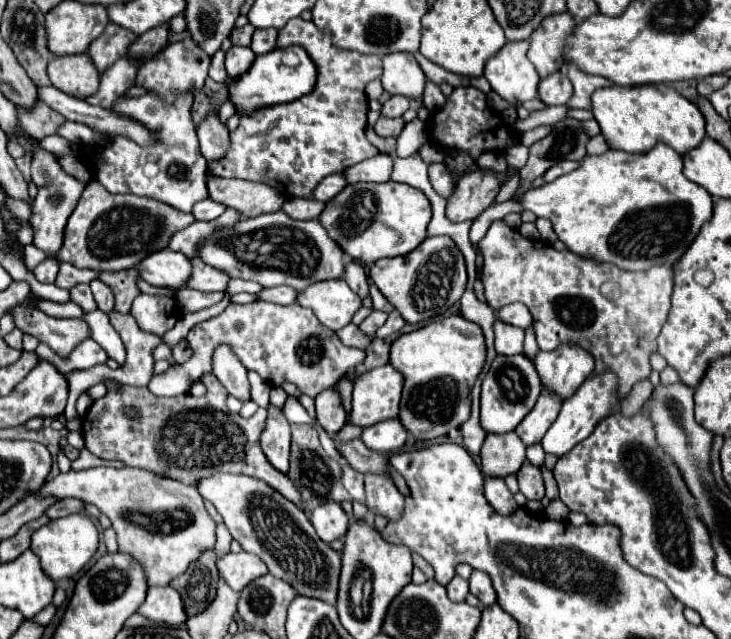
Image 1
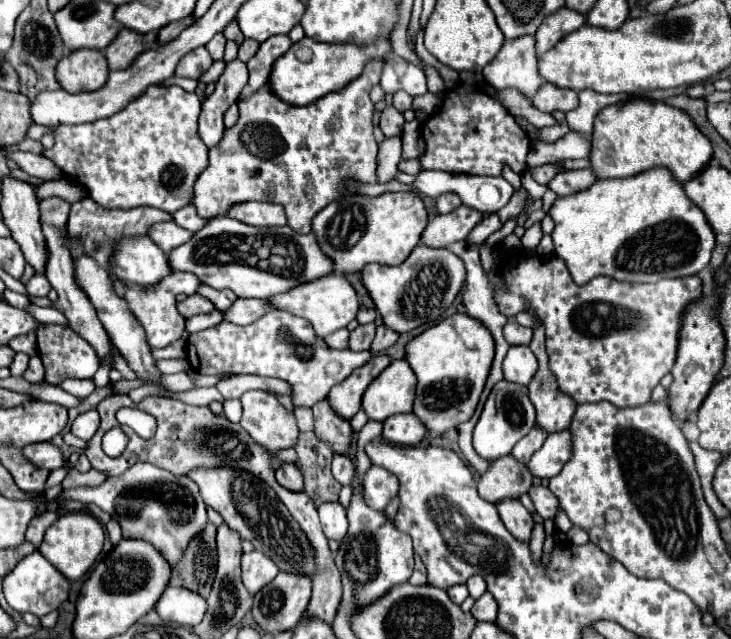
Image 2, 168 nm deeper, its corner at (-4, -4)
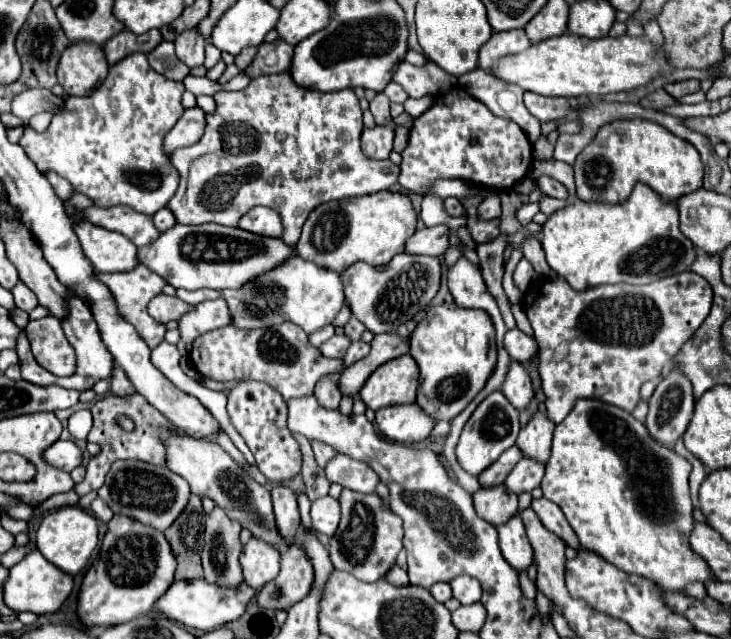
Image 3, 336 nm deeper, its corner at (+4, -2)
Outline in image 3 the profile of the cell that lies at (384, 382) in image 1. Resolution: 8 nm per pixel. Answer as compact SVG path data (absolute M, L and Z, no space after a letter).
M410 354L394 358L376 368L360 390L362 402L380 410L394 404L412 404L418 390L418 366Z

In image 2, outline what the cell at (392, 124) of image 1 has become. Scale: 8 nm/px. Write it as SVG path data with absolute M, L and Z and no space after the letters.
M386 106L382 110L382 116L380 116L380 128L384 132L386 138L390 136L400 136L402 134L402 124L404 124L404 116L402 112L398 112L394 106Z

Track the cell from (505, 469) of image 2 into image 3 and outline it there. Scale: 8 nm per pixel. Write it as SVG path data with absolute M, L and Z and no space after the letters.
M504 484L490 488L480 486L472 498L476 514L494 526L504 524L518 512L518 496L508 494L508 490L504 490Z

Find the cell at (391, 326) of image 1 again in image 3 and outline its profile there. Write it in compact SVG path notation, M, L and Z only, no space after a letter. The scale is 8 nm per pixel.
M352 342L352 346L348 348L348 352L344 354L344 366L350 366L350 364L354 364L356 360L360 360L360 358L364 358L364 356L368 356L368 352L370 352L370 344L366 344L366 342Z

